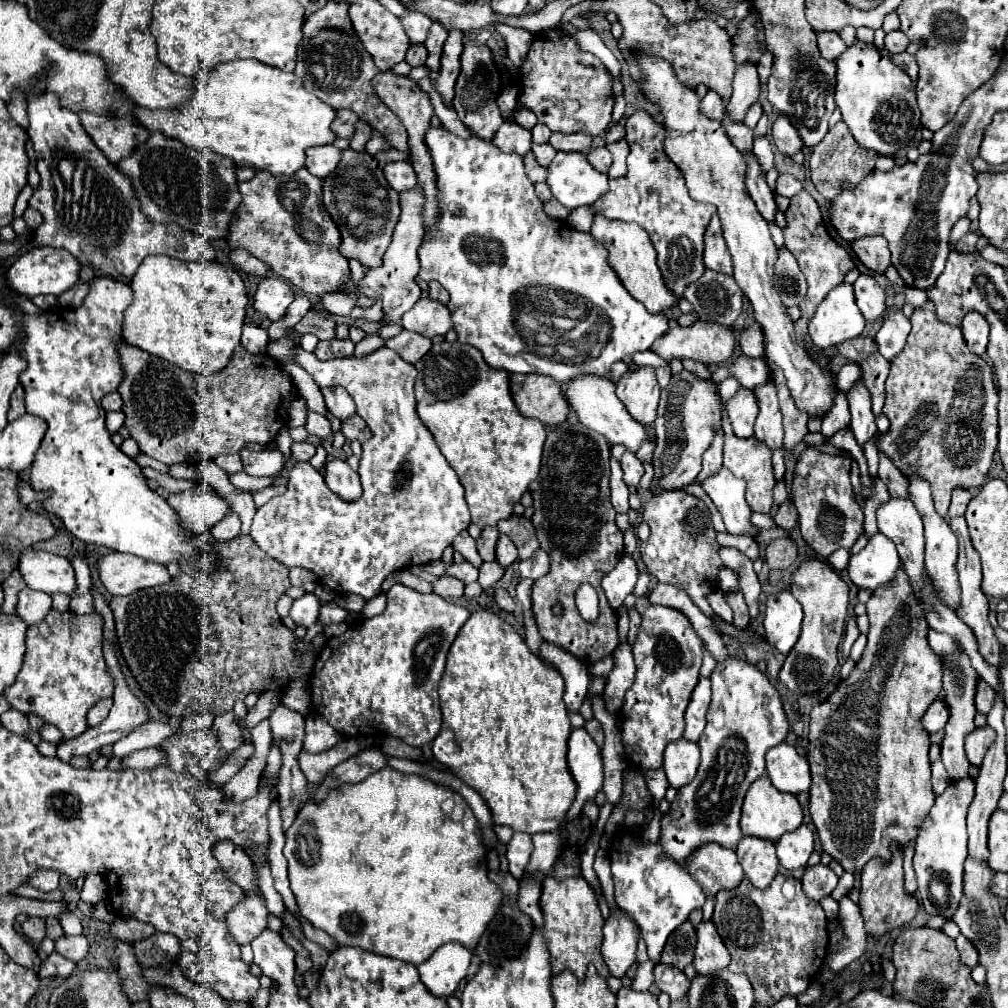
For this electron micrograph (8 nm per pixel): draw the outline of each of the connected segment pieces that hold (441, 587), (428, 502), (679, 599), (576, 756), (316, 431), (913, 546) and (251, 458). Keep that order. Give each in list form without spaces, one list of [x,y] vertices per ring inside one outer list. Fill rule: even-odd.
[[[443,575],[441,579],[437,579],[433,583],[433,593],[439,593],[441,597],[453,597],[453,599],[459,599],[465,591],[465,583],[457,577],[451,577],[451,575]]]
[[[289,337],[269,341],[267,353],[283,365],[287,361],[295,361],[315,379],[319,387],[345,387],[357,405],[357,415],[365,419],[365,423],[369,425],[373,439],[363,443],[363,457],[359,461],[363,495],[359,501],[343,501],[333,491],[329,491],[325,477],[319,469],[315,469],[311,463],[297,463],[289,471],[287,491],[281,497],[273,497],[257,509],[251,525],[251,537],[255,539],[255,543],[283,565],[307,567],[321,579],[323,585],[329,585],[331,589],[341,593],[361,595],[365,599],[371,599],[381,593],[381,583],[393,569],[415,565],[415,561],[417,565],[439,561],[443,551],[451,545],[453,537],[469,527],[471,515],[457,473],[441,455],[431,431],[423,425],[423,421],[417,415],[416,398],[413,393],[417,377],[415,367],[401,359],[389,347],[381,347],[365,357],[351,355],[321,361]],[[367,497],[375,497],[375,513],[369,513],[371,505]]]
[[[657,583],[655,589],[649,593],[649,599],[653,605],[665,605],[665,607],[673,607],[683,611],[685,615],[695,615],[693,611],[697,611],[697,607],[693,605],[693,601],[687,597],[687,593],[683,593],[683,589],[675,589],[671,585],[663,585]]]
[[[597,719],[585,721],[585,727],[573,729],[569,737],[567,763],[577,781],[575,801],[567,815],[569,819],[577,819],[582,814],[583,805],[589,799],[595,799],[597,791],[603,787],[603,763],[601,763],[603,759],[601,759],[601,749],[599,749],[605,739],[603,727]],[[585,727],[589,733],[585,731]]]
[[[309,413],[309,415],[307,415],[305,429],[309,431],[309,435],[317,435],[317,437],[321,437],[321,439],[327,439],[327,437],[333,435],[331,423],[327,421],[327,417],[317,415],[317,413]]]
[[[889,497],[889,501],[885,501],[879,509],[877,509],[877,525],[879,525],[879,531],[883,535],[887,535],[895,545],[897,545],[897,551],[899,551],[899,557],[901,557],[901,563],[903,567],[907,569],[907,575],[909,575],[909,581],[911,585],[915,585],[915,593],[917,597],[923,597],[921,595],[921,579],[925,575],[924,567],[924,551],[925,551],[925,539],[924,539],[924,527],[915,505],[911,505],[909,499],[903,499],[903,497]]]
[[[277,447],[271,449],[263,449],[259,453],[255,451],[241,451],[241,459],[243,459],[243,467],[245,473],[249,475],[275,475],[285,467],[285,457]]]

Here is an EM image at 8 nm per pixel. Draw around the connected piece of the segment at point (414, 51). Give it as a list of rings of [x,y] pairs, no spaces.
[[[415,43],[415,45],[411,45],[409,51],[407,51],[407,57],[405,57],[405,61],[407,61],[411,67],[423,65],[425,59],[427,59],[427,49],[425,49],[423,43]]]

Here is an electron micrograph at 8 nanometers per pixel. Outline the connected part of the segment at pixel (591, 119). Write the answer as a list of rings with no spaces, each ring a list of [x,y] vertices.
[[[547,29],[535,35],[527,61],[519,71],[519,105],[529,107],[539,123],[551,131],[577,133],[583,131],[591,137],[601,135],[611,123],[613,93],[611,75],[605,65],[591,53],[577,47],[571,35],[559,33],[559,29]]]

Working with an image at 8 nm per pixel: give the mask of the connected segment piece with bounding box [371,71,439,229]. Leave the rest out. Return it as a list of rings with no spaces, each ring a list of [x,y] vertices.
[[[379,71],[373,81],[371,81],[375,93],[383,99],[383,103],[395,111],[395,115],[403,121],[403,125],[407,127],[409,133],[409,145],[411,145],[411,153],[415,153],[415,157],[419,157],[419,161],[411,161],[417,173],[417,181],[419,185],[423,185],[425,193],[427,193],[427,205],[425,205],[425,229],[431,227],[431,221],[435,221],[435,213],[439,213],[439,207],[435,203],[435,173],[431,173],[431,157],[427,157],[427,149],[423,149],[423,133],[427,131],[427,125],[433,117],[433,105],[429,101],[429,95],[425,91],[421,91],[421,87],[403,75],[395,75],[393,71]]]

